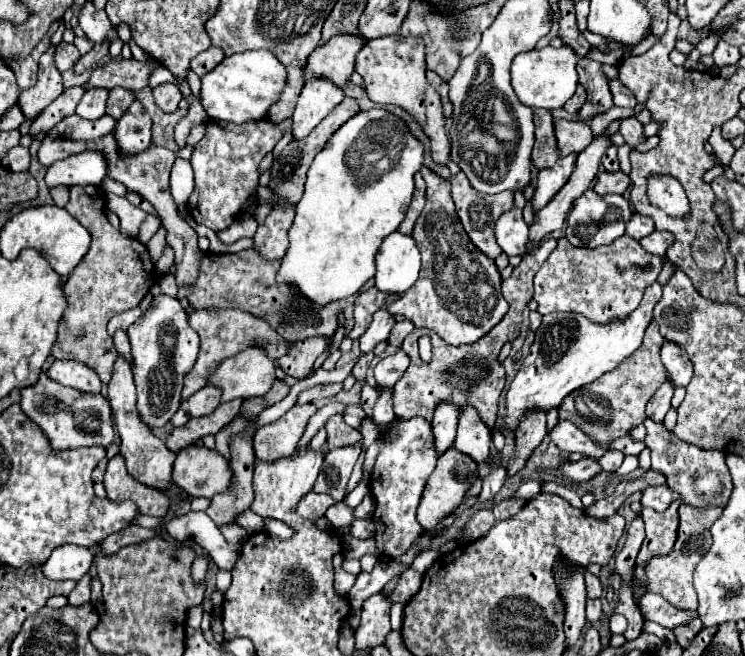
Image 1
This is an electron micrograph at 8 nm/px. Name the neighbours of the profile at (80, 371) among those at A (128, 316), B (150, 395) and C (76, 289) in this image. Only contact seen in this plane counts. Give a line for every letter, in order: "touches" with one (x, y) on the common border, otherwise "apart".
A: apart
B: apart
C: touches (84, 365)

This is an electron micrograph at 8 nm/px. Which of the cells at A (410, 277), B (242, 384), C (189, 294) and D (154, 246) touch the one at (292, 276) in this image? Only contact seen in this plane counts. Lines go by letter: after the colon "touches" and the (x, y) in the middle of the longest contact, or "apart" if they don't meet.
A: touches (379, 248)
B: apart
C: touches (298, 291)
D: apart

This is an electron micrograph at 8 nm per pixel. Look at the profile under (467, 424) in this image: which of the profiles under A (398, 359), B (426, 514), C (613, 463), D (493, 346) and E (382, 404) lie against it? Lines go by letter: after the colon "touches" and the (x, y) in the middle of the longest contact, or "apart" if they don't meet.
A: apart
B: touches (466, 454)
C: apart
D: touches (478, 413)
E: apart

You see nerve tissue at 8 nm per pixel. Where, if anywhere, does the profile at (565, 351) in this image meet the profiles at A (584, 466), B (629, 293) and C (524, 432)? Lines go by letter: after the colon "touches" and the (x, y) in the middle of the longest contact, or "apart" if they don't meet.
A: apart
B: touches (596, 322)
C: touches (526, 414)

